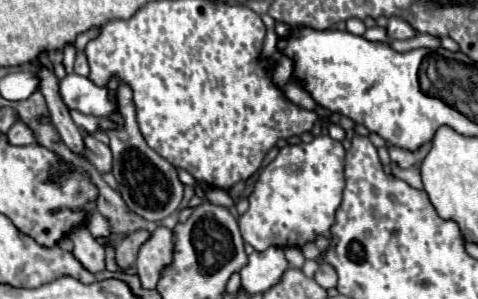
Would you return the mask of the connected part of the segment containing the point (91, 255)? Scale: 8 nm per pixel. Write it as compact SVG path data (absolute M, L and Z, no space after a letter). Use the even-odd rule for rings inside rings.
M86 225L72 229L68 237L74 241L74 257L82 263L84 269L90 273L104 271L104 247L96 243Z

